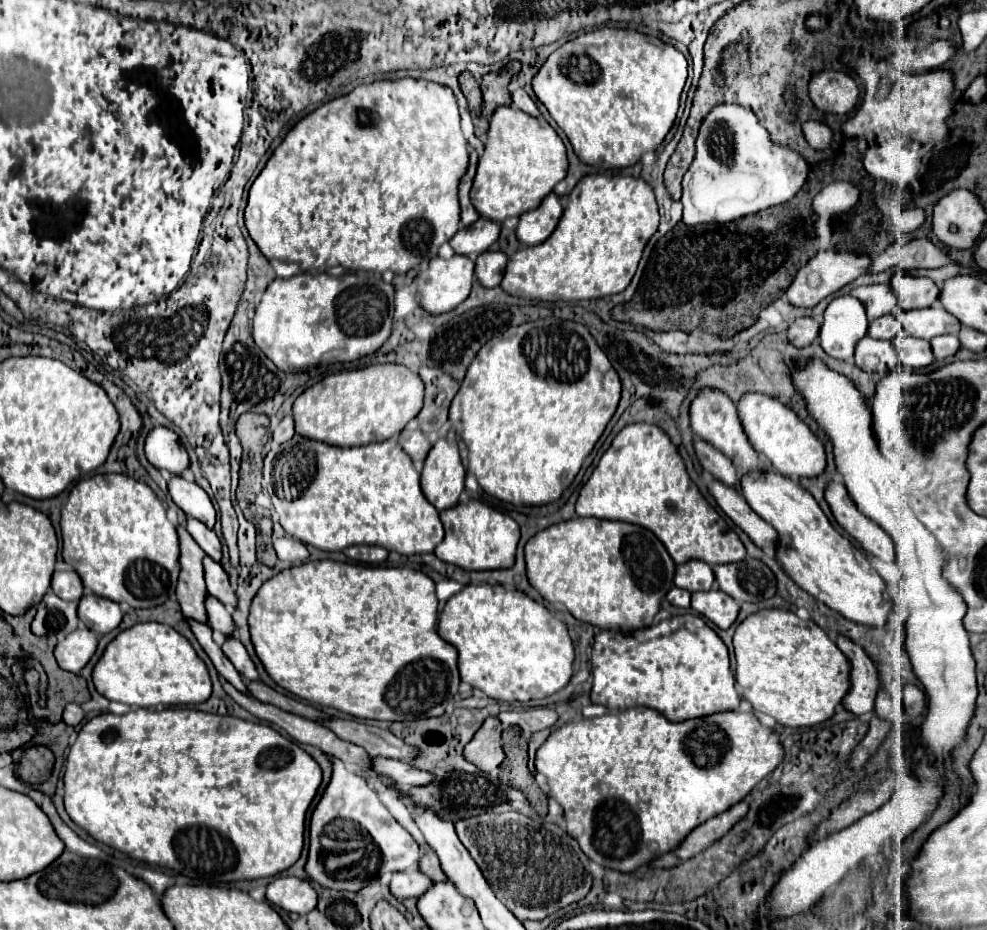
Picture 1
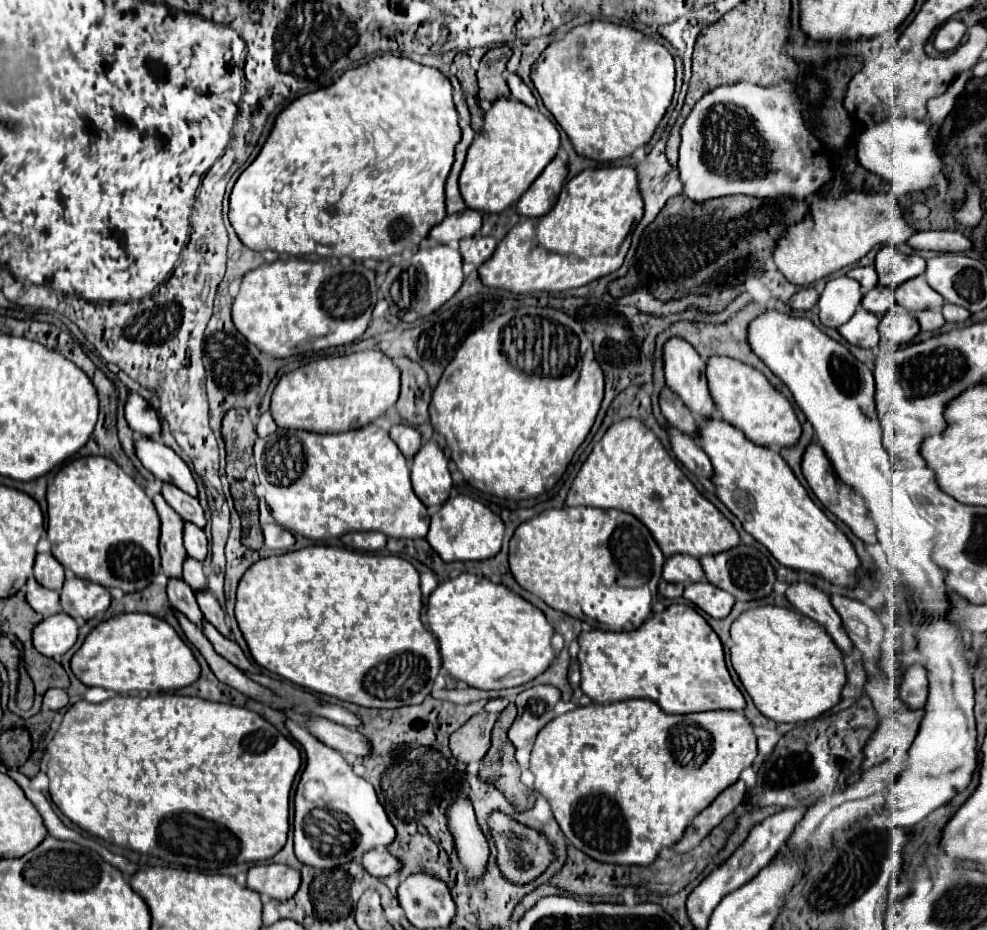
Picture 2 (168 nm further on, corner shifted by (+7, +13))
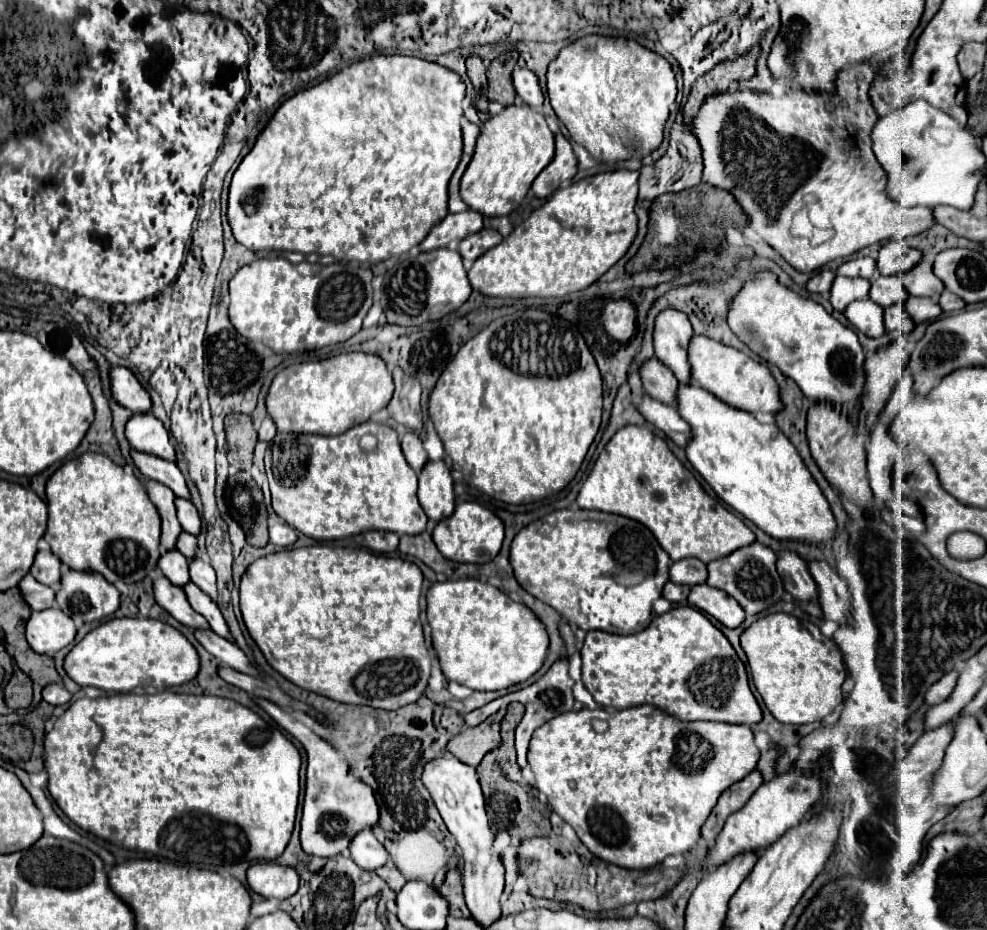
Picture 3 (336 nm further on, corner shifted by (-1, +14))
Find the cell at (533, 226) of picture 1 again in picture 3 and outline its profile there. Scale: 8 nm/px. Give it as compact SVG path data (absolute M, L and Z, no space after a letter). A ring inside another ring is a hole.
M557 135L557 139L555 139L555 157L539 173L539 177L533 181L531 189L533 189L537 199L547 199L561 185L569 183L575 173L577 173L577 157L573 155L571 143L563 135Z

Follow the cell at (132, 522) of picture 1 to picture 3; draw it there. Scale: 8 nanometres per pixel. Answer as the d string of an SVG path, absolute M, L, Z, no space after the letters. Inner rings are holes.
M83 453L63 463L47 481L47 505L49 527L45 531L45 541L67 567L75 571L101 573L109 583L137 583L155 569L161 557L161 519L157 517L157 507L149 501L141 481L135 475L127 475L123 467L113 463L109 457L101 453Z

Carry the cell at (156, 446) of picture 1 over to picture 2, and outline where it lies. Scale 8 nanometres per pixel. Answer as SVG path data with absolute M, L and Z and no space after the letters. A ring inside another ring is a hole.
M129 392L129 396L127 396L125 418L135 434L153 436L153 434L159 434L159 430L161 430L157 412L149 406L149 402L143 396L139 396L135 392Z

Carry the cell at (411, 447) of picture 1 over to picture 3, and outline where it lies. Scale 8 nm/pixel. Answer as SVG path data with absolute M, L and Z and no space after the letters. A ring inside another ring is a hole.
M407 431L401 439L401 447L403 447L403 455L407 463L415 469L415 473L419 473L423 465L427 463L427 451L423 449L423 441L415 433Z

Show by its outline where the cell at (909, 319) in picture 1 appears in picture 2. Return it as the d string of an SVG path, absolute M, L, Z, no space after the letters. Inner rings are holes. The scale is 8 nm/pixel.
M923 274L903 282L903 286L893 288L893 292L895 292L895 300L901 306L905 306L909 312L917 312L917 310L941 310L941 306L945 304L943 296L939 292L935 292L927 284Z

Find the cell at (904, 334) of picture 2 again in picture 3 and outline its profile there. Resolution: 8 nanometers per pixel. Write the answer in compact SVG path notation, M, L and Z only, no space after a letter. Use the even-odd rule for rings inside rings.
M891 305L885 309L885 327L889 331L899 331L905 335L905 333L911 333L915 329L915 323L905 313L903 305Z

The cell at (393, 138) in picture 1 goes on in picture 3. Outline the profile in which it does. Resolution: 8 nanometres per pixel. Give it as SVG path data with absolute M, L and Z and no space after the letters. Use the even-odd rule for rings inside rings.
M375 55L353 63L341 69L331 79L315 85L307 91L301 91L287 99L273 119L267 123L263 133L257 137L255 147L237 167L231 187L229 187L229 209L227 219L233 229L235 239L251 251L299 251L299 253L317 253L317 255L333 255L337 259L359 261L359 263L381 263L393 255L403 255L411 251L411 247L419 245L433 225L441 223L447 211L447 185L453 169L457 169L461 161L461 101L465 97L465 85L457 73L437 63L429 63L419 57L407 55Z

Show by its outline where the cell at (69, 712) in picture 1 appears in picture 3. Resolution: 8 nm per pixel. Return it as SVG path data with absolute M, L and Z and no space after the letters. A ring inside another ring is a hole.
M47 685L43 689L43 699L51 705L65 705L71 701L71 693L63 685Z

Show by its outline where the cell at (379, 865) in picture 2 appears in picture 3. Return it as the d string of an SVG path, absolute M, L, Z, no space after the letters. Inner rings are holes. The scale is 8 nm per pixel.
M365 829L361 831L353 841L351 841L351 857L353 861L365 869L365 871L375 871L381 865L385 865L385 861L389 859L387 849L373 837L373 831Z

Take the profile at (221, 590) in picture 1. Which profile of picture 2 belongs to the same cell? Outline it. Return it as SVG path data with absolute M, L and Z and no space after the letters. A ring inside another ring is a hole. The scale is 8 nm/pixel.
M185 522L183 526L183 542L185 542L185 550L189 556L203 560L207 556L207 538L205 532L195 526L193 522Z

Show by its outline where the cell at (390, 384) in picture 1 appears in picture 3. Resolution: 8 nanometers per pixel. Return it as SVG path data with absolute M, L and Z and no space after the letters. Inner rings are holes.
M359 351L285 367L269 387L267 411L281 433L339 435L387 407L389 397L393 397L393 375L387 363L379 355Z

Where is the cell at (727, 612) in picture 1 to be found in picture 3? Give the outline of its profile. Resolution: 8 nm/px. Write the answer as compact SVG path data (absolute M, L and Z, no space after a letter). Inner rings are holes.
M707 583L691 587L689 603L709 613L711 617L715 617L717 621L721 621L731 629L741 625L741 621L745 619L745 611L741 609L741 605L737 605L737 601L733 601L733 597L721 593L721 589L709 587Z

